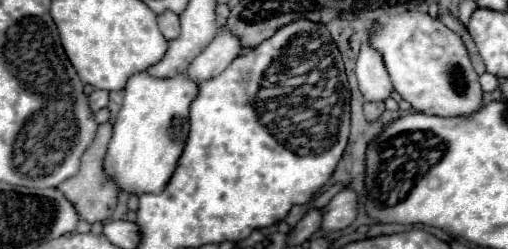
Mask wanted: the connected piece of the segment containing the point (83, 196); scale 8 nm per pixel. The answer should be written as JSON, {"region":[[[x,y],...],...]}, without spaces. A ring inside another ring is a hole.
{"region":[[[107,121],[97,129],[97,135],[91,143],[91,147],[83,153],[81,159],[81,169],[77,171],[77,175],[73,175],[71,179],[65,179],[59,189],[75,203],[75,207],[79,207],[79,215],[81,219],[95,223],[95,221],[107,221],[113,215],[113,209],[117,205],[117,197],[119,197],[119,187],[111,181],[111,177],[105,173],[103,169],[103,159],[107,153],[107,145],[111,141],[113,135],[113,125]]]}

